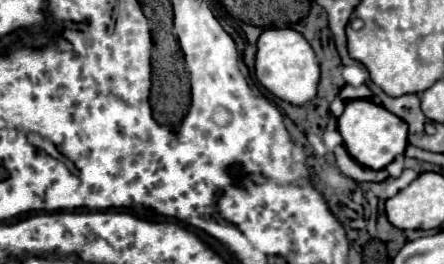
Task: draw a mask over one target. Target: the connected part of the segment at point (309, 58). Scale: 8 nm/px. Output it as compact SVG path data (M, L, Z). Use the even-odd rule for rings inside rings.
M267 29L257 41L255 77L281 101L287 101L291 105L305 105L317 95L319 63L311 45L295 29Z

